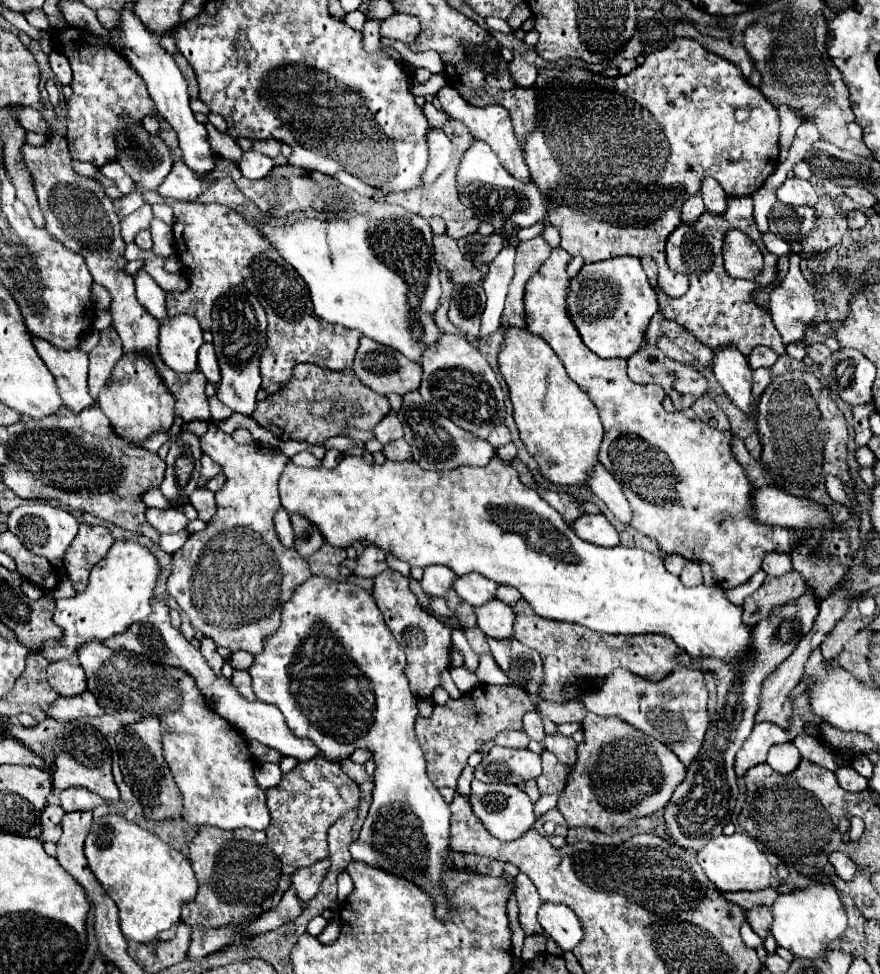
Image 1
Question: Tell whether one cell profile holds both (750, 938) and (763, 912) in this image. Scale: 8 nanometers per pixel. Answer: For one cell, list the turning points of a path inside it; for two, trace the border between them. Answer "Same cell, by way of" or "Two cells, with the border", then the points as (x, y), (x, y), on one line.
Two cells, with the border (747, 921), (750, 924), (750, 927), (752, 927), (752, 929), (754, 930), (754, 933), (756, 933), (756, 935), (759, 935), (763, 940)

